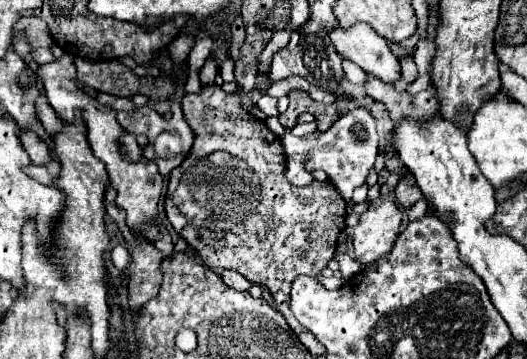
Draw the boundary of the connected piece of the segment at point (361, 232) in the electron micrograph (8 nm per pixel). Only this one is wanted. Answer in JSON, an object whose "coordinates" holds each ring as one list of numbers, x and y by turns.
{"coordinates":[[380,197,376,201,368,201,370,209,360,215,360,223,354,227,346,227,346,235,352,239,356,261,366,269,376,267,376,263,390,255,398,233,402,211,388,197]]}

